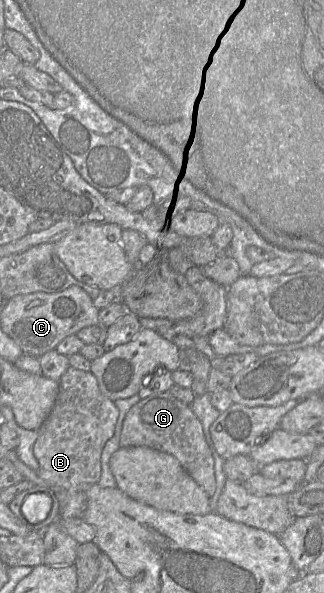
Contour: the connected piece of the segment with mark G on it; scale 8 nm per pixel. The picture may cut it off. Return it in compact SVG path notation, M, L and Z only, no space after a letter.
M169 391L141 399L127 412L120 435L120 447L149 447L173 455L186 472L212 497L216 491L214 458L204 436L203 427L190 405L175 398Z

